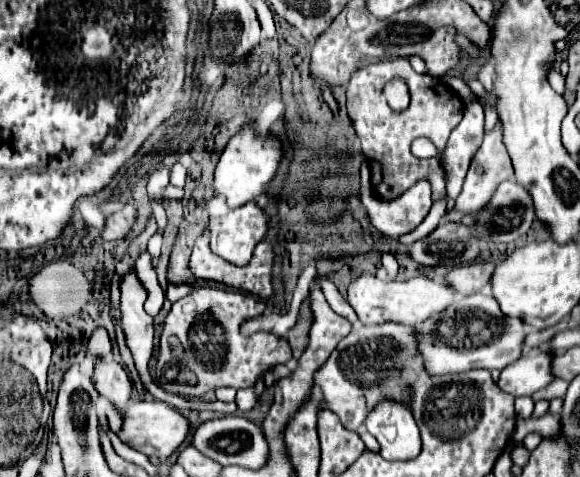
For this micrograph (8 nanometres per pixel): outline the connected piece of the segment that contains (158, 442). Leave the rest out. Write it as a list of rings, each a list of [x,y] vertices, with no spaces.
[[[133,401],[125,407],[123,425],[117,437],[121,437],[121,441],[133,447],[135,451],[147,457],[159,457],[161,461],[165,461],[189,437],[189,423],[187,419],[181,417],[177,409],[169,407],[163,401]]]

